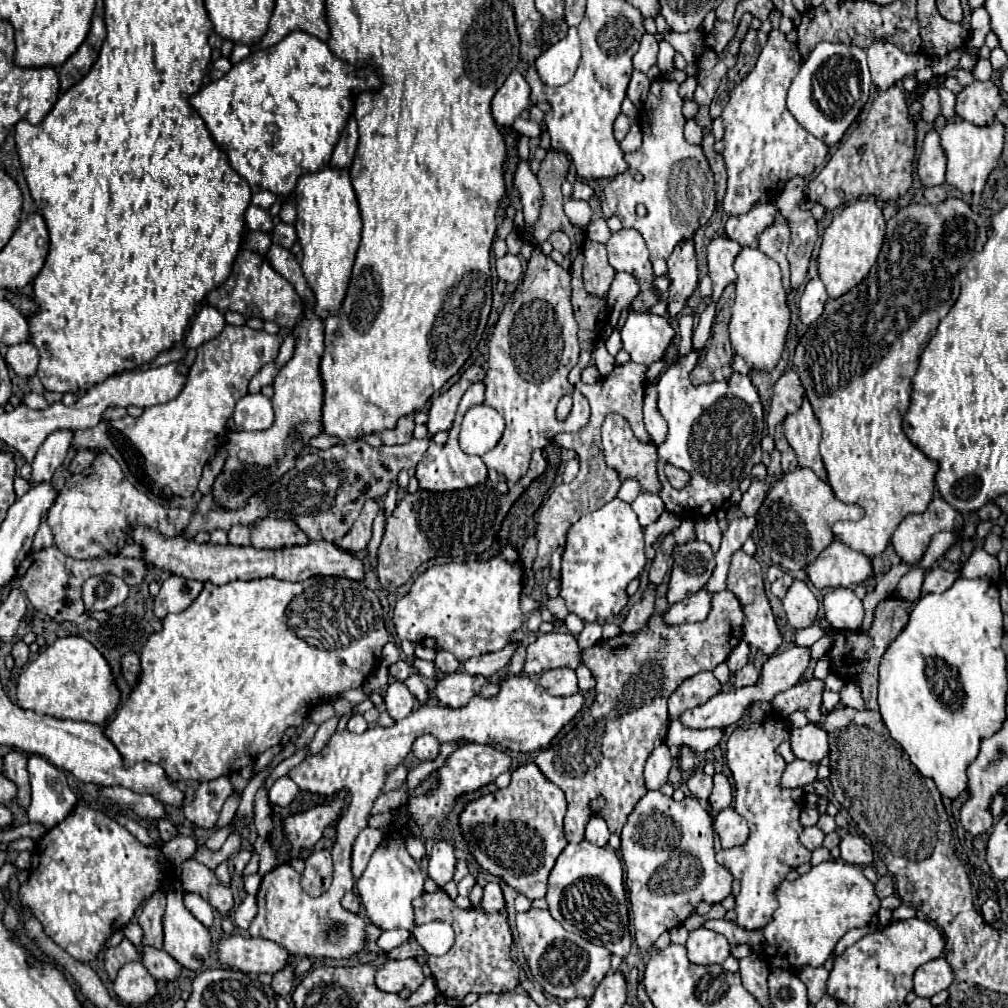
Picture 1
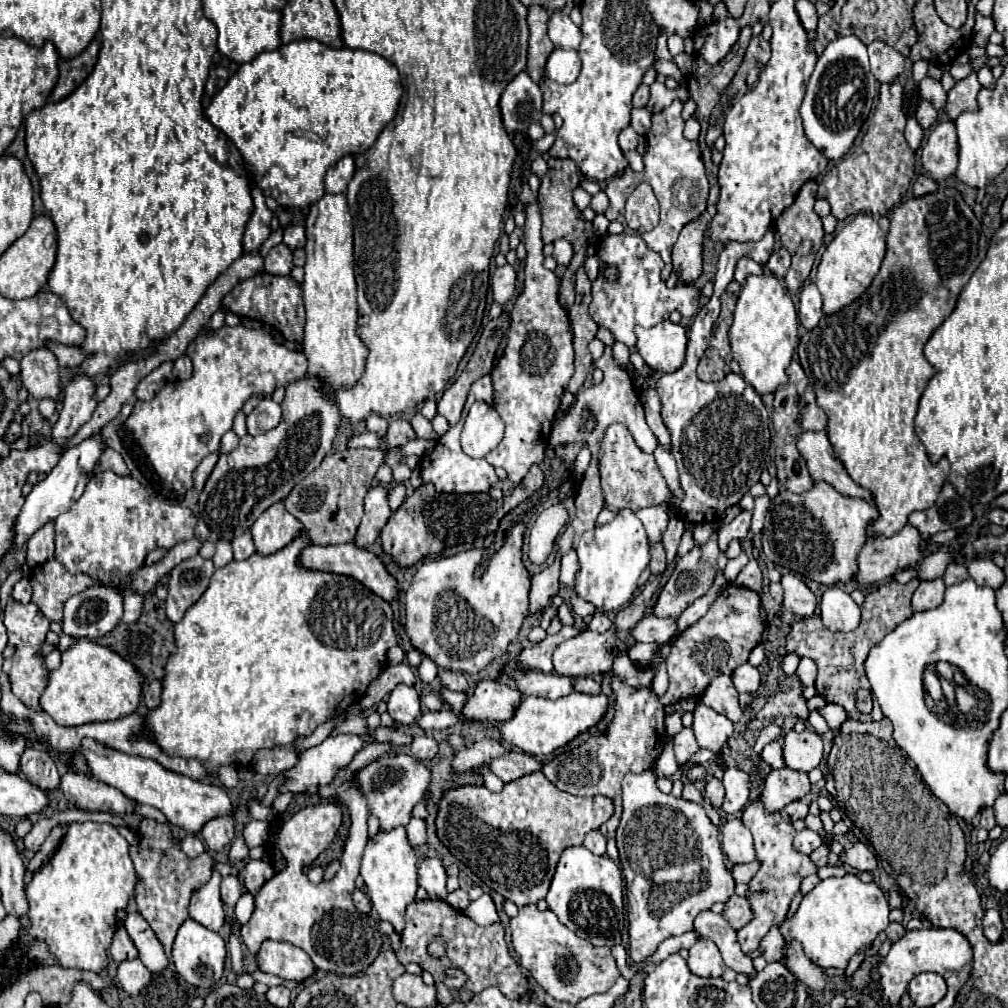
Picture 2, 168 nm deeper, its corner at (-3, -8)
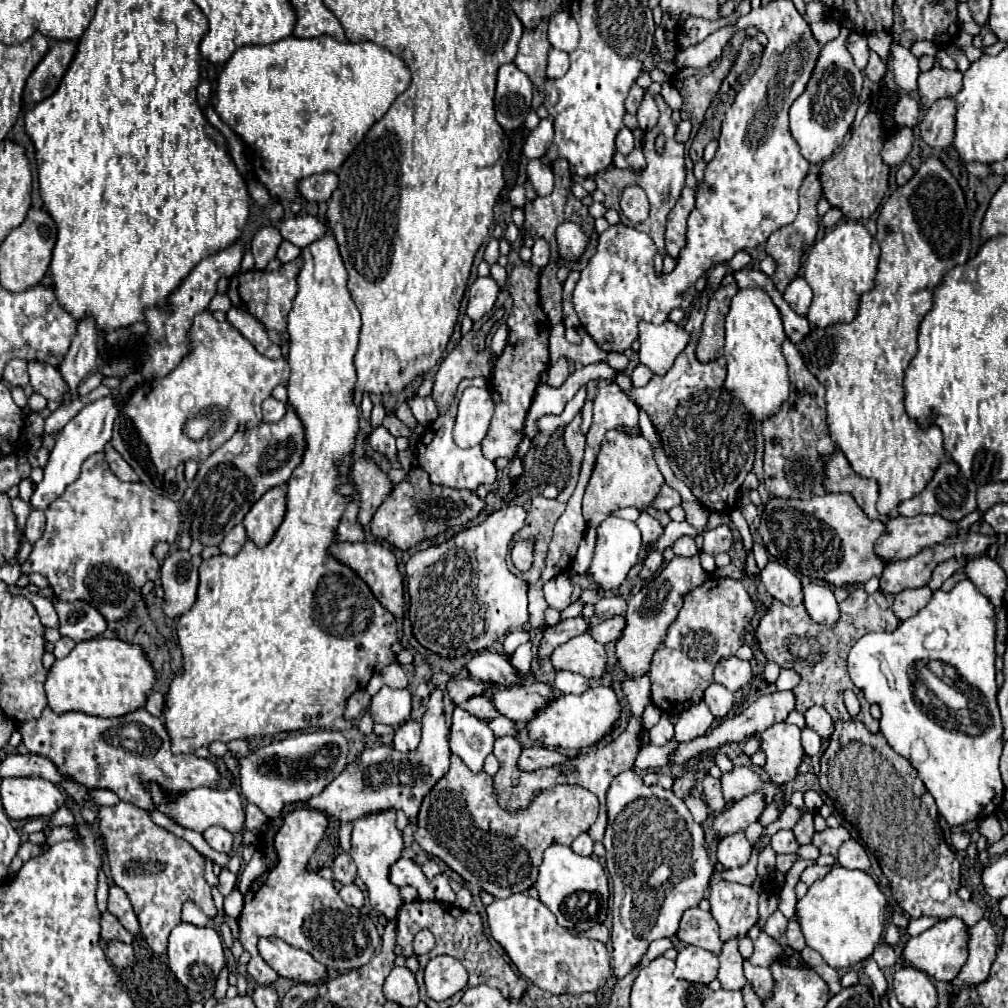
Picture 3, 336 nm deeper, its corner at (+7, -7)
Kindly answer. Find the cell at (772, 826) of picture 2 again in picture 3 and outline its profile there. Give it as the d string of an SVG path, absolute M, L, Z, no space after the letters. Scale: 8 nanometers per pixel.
M740 938L728 940L722 948L722 954L720 954L718 978L722 982L722 988L726 988L726 990L742 990L746 984L746 978L742 974L744 958L738 952L738 942L740 942Z

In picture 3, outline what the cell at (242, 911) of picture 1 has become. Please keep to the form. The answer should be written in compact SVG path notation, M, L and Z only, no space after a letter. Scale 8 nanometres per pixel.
M234 888L234 890L224 898L224 912L226 912L228 916L238 918L238 916L240 916L240 912L242 912L242 904L244 904L242 894L240 894L240 890L238 890L238 888Z

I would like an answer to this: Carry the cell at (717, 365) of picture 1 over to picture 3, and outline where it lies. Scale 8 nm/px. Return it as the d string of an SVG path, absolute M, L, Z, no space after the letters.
M726 274L720 288L708 302L706 318L702 324L702 334L696 346L696 358L700 362L718 360L724 354L724 318L732 296L738 292L738 284L732 274Z

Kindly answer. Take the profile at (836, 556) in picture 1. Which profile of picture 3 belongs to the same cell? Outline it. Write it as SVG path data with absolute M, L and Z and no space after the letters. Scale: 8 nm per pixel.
M938 514L932 516L892 516L884 534L874 544L874 554L884 562L908 560L920 550L956 536L956 522L948 522Z

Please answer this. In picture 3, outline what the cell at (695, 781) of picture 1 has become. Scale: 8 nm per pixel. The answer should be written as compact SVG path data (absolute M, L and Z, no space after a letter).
M710 774L704 778L704 782L702 782L702 786L704 786L704 800L706 800L706 804L710 806L710 810L722 810L724 806L726 806L726 802L724 802L724 798L722 798L722 790L720 790L720 780L716 780L716 778L712 778Z

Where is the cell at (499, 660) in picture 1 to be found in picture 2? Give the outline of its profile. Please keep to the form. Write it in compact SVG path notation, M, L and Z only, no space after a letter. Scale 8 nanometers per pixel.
M564 625L556 635L548 635L542 643L534 645L534 647L528 647L524 649L520 655L518 655L518 665L522 669L538 669L542 673L552 673L552 653L554 649L566 641L566 639L572 639L576 637L580 631L572 625Z

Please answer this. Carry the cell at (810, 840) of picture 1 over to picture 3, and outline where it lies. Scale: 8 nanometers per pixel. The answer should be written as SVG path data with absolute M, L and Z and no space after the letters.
M780 830L772 836L772 850L776 854L794 854L800 848L792 830Z

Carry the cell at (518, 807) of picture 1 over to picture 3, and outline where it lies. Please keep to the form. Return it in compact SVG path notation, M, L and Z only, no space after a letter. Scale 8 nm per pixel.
M452 754L450 770L424 796L416 822L416 842L432 856L438 856L466 882L482 888L494 898L508 898L534 886L542 852L552 844L570 844L598 818L598 798L580 786L548 788L524 810L504 810L486 772L472 774Z

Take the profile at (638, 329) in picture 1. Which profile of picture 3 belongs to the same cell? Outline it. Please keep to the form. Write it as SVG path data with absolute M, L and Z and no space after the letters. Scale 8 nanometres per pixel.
M670 320L664 324L640 322L638 330L640 362L654 374L666 374L690 340L690 334L680 324L674 324Z

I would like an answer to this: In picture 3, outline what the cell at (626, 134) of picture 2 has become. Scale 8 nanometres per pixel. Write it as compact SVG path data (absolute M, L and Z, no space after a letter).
M622 128L622 130L618 132L618 136L616 136L616 150L618 150L620 154L624 154L624 156L626 156L632 148L634 148L632 132L630 132L628 128Z

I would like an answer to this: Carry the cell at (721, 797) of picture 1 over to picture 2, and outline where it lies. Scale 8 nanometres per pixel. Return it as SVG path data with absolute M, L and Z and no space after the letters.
M728 767L724 773L726 801L722 809L726 813L738 813L750 801L750 775L738 767Z

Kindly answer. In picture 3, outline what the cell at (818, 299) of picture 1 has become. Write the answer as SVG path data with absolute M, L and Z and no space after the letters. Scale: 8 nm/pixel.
M794 278L784 292L784 300L790 304L790 308L796 314L806 316L812 302L812 288L806 284L804 278Z

